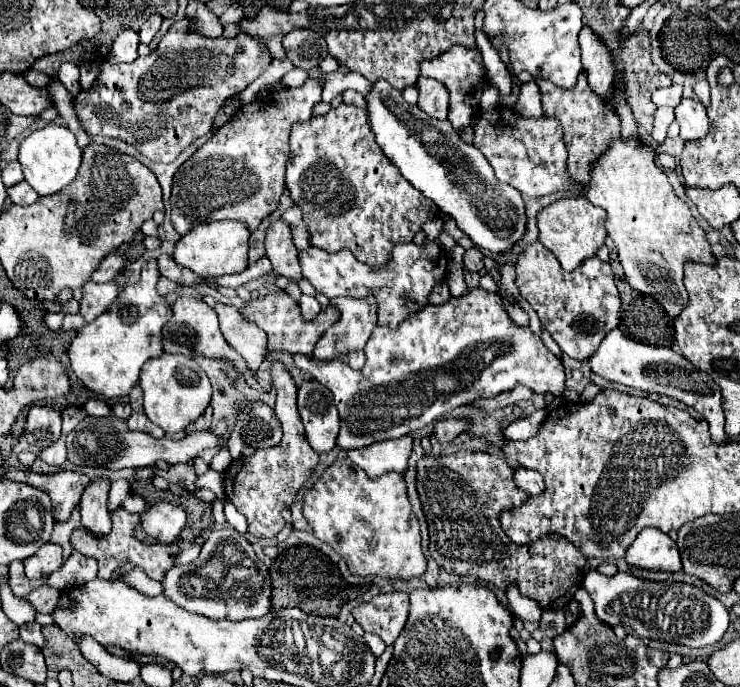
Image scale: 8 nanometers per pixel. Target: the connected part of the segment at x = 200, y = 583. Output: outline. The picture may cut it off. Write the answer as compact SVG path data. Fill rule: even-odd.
M235 528L213 530L195 562L171 568L161 580L163 594L177 606L211 620L261 618L269 612L271 578L253 546Z

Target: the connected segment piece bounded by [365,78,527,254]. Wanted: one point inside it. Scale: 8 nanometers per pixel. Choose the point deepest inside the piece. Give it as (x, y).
(456, 176)

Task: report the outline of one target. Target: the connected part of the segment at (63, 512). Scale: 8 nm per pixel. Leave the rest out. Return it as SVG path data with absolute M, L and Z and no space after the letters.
M5 470L1 480L15 480L31 484L39 490L45 490L53 502L55 522L67 522L71 510L79 504L83 488L89 484L89 478L79 472L57 472L57 474L35 474L23 470Z

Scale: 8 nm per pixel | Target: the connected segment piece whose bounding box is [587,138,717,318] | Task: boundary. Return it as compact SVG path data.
M617 138L593 166L591 184L587 188L587 200L593 206L599 206L607 212L605 228L617 246L619 260L625 270L627 282L635 290L659 300L671 318L681 314L681 310L687 306L687 290L683 284L685 262L701 262L701 264L713 266L713 262L717 262L717 258L713 256L711 244L705 238L703 228L695 222L689 206L673 192L665 170L655 164L655 152L651 150L649 140L645 140L645 144L641 148L641 146L637 146L635 140L627 142L623 138Z

